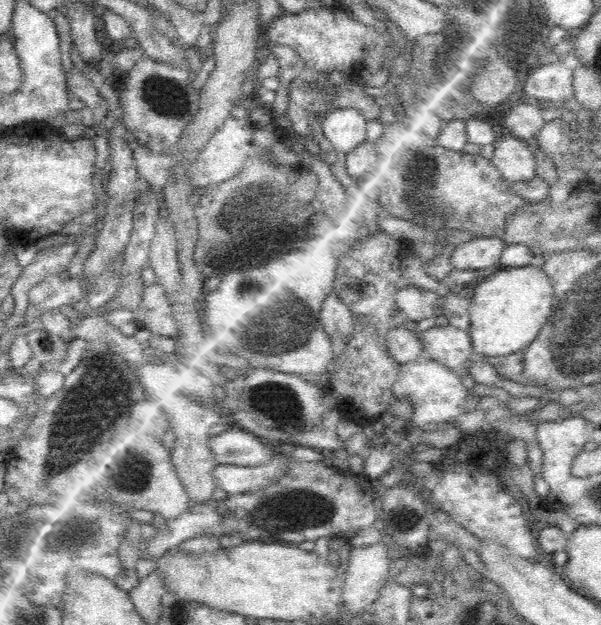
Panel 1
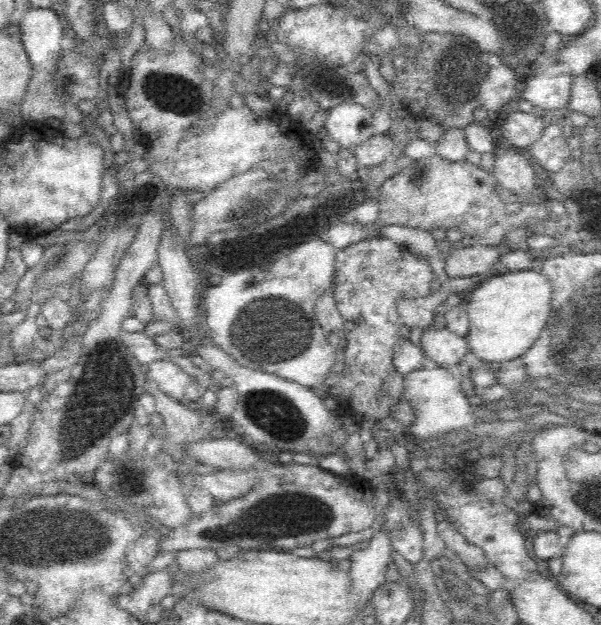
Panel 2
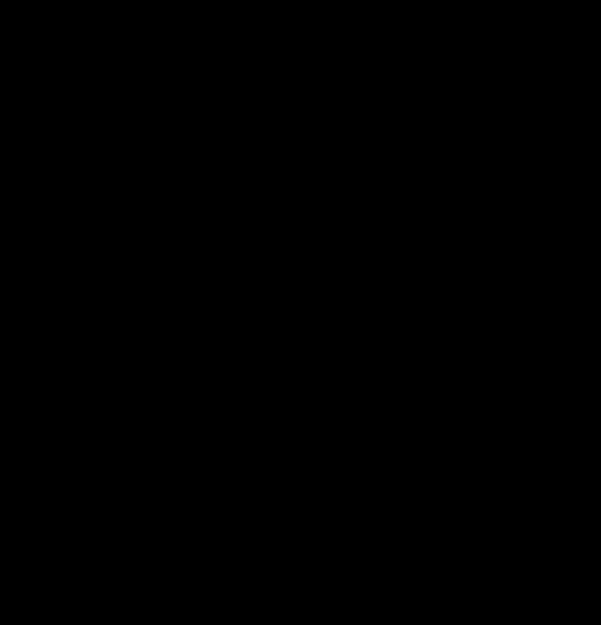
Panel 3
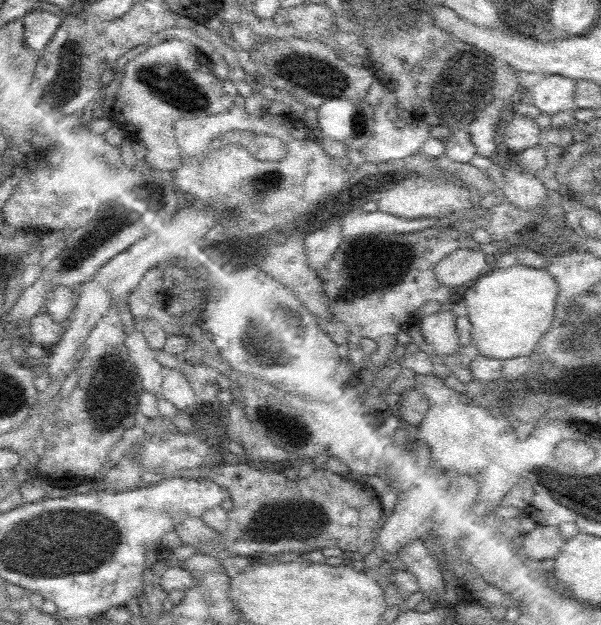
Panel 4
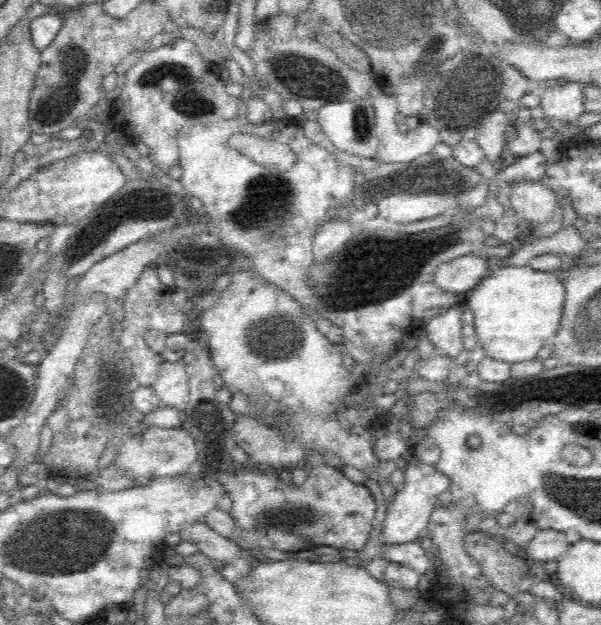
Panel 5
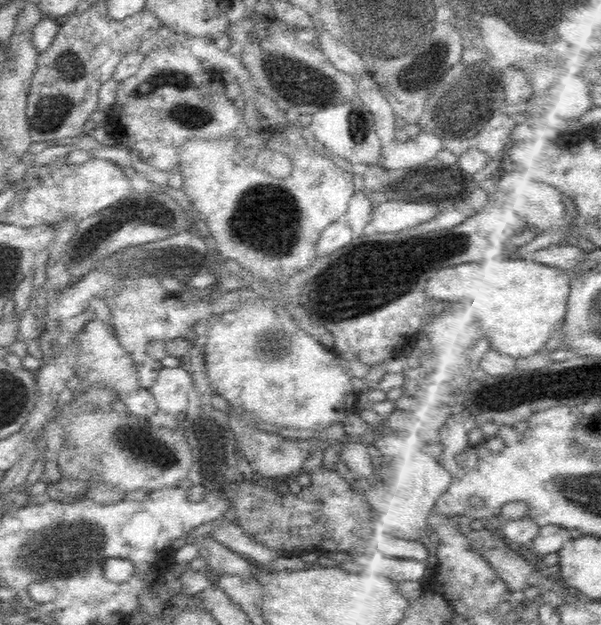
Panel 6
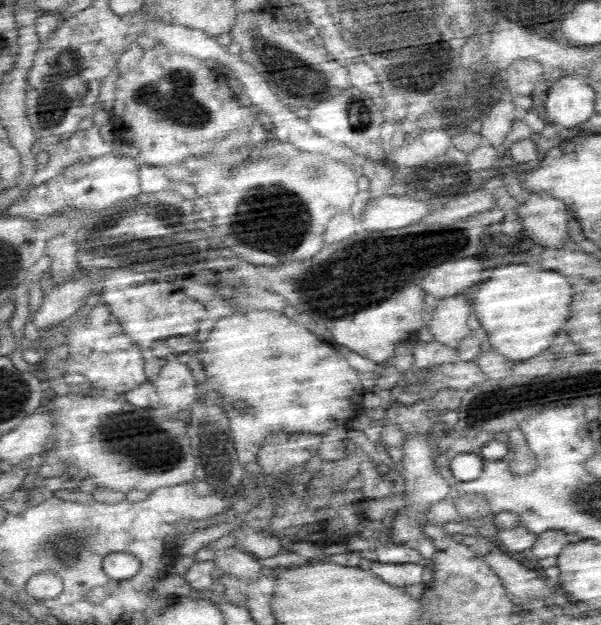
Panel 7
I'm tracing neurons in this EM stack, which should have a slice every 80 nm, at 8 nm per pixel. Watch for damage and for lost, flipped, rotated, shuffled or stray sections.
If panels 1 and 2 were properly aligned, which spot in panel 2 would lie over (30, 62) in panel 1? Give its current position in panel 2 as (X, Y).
(34, 57)

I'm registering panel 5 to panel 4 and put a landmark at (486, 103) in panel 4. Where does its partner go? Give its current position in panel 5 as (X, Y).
(489, 106)

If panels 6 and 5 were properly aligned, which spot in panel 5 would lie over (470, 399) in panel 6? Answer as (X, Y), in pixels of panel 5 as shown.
(468, 405)

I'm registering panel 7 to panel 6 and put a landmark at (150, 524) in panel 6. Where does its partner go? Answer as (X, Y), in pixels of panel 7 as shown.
(152, 519)

